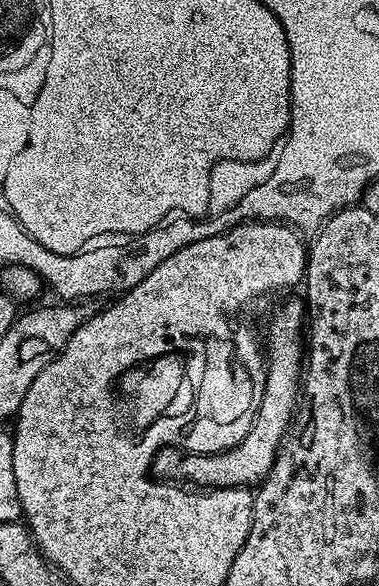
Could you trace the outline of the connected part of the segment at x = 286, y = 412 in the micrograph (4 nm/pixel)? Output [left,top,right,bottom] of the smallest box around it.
[184,298,306,488]

